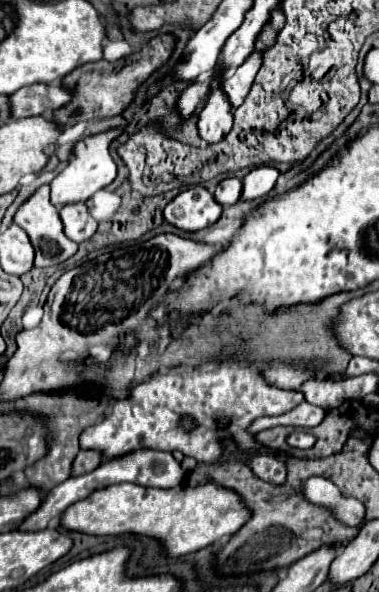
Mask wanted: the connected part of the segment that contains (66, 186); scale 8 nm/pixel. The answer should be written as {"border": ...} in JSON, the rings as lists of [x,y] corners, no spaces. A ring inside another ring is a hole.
{"border":[[[115,128],[115,130],[103,132],[103,134],[95,134],[95,136],[89,136],[89,138],[81,140],[75,146],[75,150],[73,150],[75,156],[71,158],[69,166],[63,172],[59,172],[51,182],[51,202],[55,206],[65,206],[65,204],[73,204],[73,202],[85,202],[99,188],[105,188],[115,180],[117,168],[115,168],[115,162],[113,162],[111,154],[109,154],[109,144],[121,132],[123,132],[121,128]]]}

